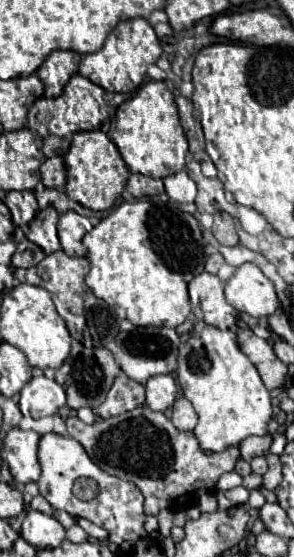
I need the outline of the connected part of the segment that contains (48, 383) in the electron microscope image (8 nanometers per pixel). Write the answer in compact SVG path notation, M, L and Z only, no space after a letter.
M44 375L34 377L20 392L19 408L25 417L29 415L38 419L38 417L46 417L46 415L56 415L58 409L64 405L66 405L66 391L54 379L46 379Z

